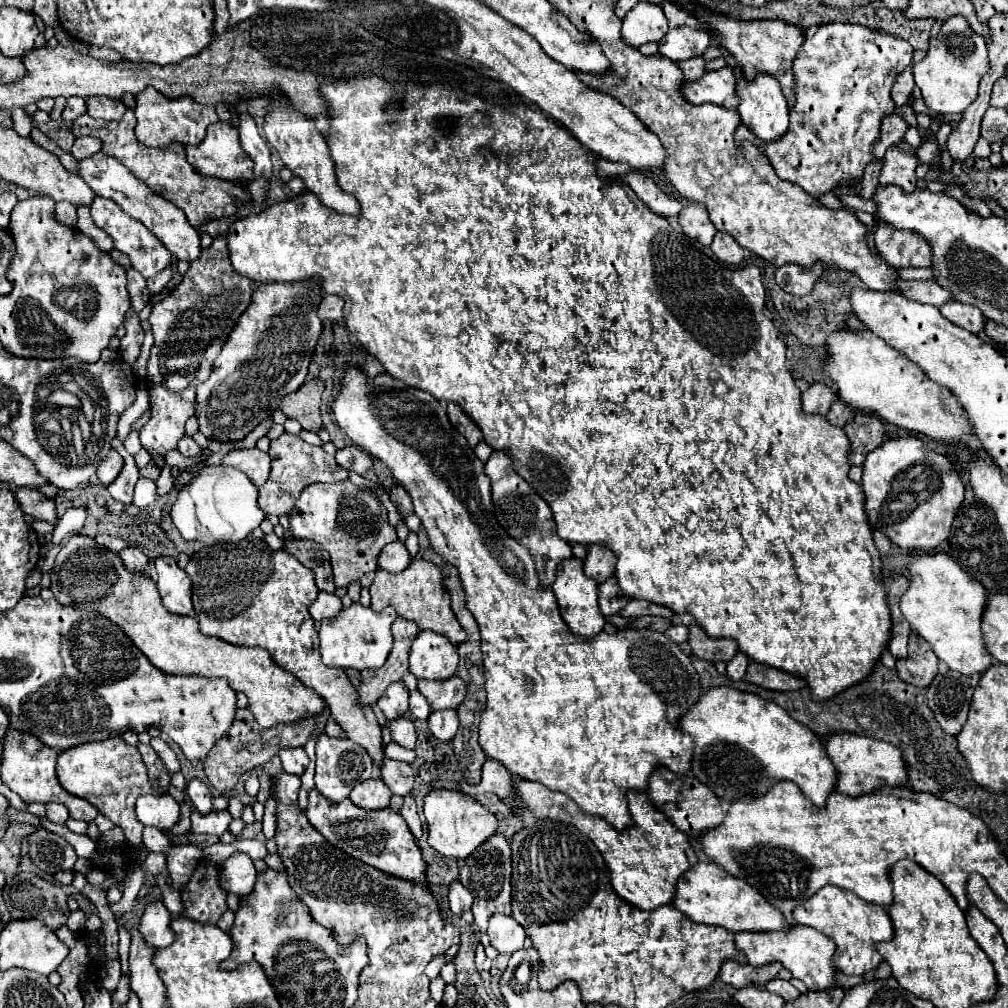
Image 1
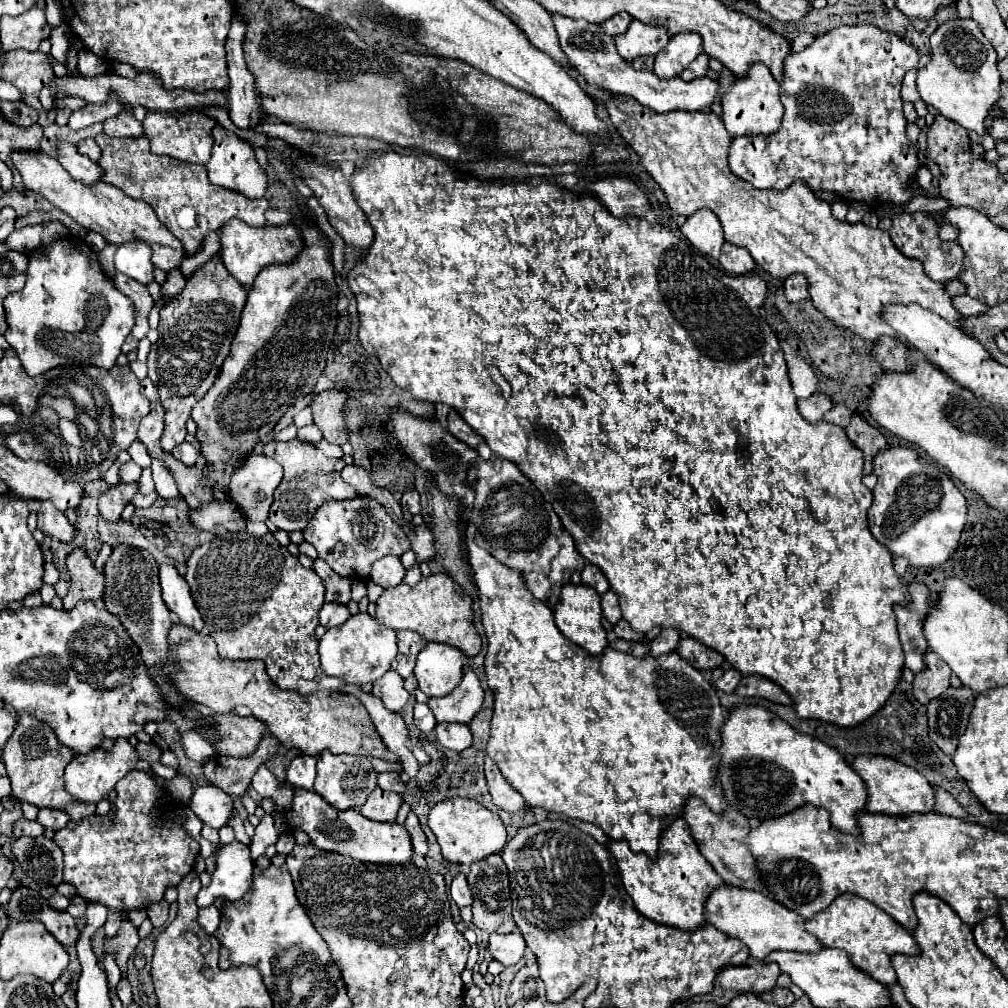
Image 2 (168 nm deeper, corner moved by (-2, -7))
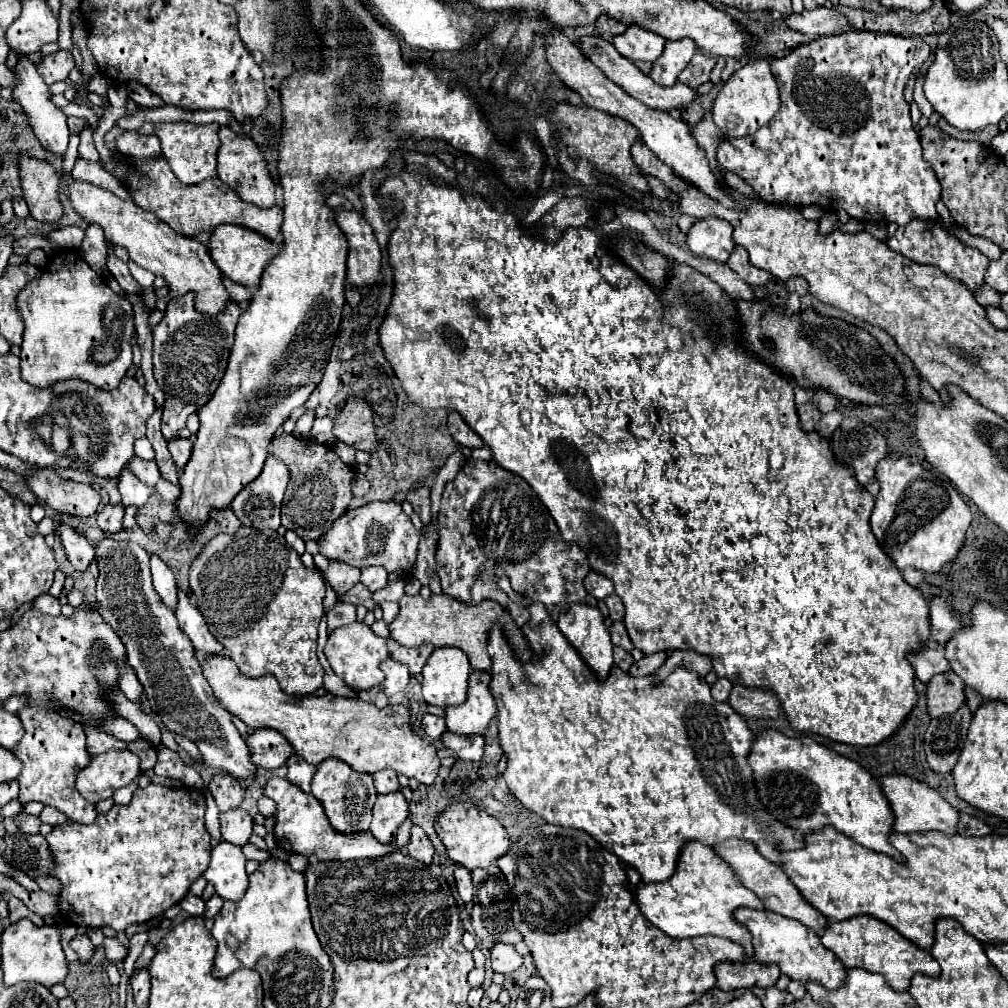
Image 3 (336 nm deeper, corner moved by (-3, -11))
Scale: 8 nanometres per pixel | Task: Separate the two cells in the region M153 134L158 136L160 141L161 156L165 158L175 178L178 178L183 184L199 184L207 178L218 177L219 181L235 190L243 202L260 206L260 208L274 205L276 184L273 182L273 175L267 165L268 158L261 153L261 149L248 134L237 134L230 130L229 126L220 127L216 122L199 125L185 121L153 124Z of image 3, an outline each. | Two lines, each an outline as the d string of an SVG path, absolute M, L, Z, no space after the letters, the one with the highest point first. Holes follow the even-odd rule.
M159 122L153 124L153 134L158 136L161 156L172 169L175 178L183 184L199 184L207 178L217 177L217 152L221 146L218 132L221 127L216 122L194 124L191 122Z
M221 126L218 132L221 146L217 152L217 177L219 181L238 193L247 204L254 204L260 208L274 205L276 184L267 165L268 158L261 153L261 149L253 142L248 134L237 134L229 126Z

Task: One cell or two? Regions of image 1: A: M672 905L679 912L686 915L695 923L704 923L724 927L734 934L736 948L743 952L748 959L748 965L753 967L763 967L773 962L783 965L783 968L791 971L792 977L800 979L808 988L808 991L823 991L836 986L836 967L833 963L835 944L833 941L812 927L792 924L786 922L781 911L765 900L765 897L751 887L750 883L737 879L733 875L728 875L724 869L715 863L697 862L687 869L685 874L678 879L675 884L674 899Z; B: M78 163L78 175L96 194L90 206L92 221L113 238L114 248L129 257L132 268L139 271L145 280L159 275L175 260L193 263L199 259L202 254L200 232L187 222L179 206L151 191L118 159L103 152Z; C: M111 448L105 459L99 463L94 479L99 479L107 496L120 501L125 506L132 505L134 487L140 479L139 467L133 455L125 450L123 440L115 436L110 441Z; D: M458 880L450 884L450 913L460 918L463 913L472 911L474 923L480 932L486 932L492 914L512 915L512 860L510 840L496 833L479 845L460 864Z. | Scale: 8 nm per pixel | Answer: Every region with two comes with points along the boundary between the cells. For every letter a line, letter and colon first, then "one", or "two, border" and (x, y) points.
A: two, border (790, 926), (785, 929), (771, 931), (739, 930), (733, 933)
B: two, border (96, 196), (111, 198), (132, 217), (144, 224), (175, 259)
C: two, border (111, 448), (119, 455), (123, 463), (116, 477), (104, 488)
D: two, border (458, 879), (472, 896), (471, 910)

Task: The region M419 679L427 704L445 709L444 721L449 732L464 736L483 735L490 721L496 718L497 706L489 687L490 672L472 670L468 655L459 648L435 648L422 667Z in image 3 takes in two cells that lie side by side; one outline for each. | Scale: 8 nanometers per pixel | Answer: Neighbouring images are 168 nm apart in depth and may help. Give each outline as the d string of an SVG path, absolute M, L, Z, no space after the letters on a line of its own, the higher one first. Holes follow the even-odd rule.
M438 647L422 667L419 679L428 705L446 709L465 702L471 665L459 648Z
M471 671L465 702L445 709L444 721L449 732L464 736L483 735L490 721L497 715L495 698L490 693L490 682L489 671Z

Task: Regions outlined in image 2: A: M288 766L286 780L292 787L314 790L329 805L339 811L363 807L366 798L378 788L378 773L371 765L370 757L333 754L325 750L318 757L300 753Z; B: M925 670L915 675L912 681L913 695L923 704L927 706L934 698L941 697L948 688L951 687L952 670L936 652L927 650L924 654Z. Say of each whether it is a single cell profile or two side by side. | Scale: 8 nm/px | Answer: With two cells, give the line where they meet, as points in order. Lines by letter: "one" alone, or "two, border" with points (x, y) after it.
A: two, border (318, 757), (315, 764), (314, 789)
B: one

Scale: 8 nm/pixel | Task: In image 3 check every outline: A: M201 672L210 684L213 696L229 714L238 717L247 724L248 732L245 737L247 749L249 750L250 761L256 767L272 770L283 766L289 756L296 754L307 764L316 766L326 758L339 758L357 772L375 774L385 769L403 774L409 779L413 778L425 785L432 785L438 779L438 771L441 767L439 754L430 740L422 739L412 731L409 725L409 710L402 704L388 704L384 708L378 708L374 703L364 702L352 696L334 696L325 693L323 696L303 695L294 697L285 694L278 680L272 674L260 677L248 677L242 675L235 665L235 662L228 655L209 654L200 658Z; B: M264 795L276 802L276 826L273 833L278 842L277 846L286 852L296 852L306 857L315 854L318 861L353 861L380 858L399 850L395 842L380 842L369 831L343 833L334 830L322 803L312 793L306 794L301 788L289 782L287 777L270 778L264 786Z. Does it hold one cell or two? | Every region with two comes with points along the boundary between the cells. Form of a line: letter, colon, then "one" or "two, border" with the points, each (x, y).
A: two, border (250, 731), (260, 726), (272, 727), (292, 747), (293, 753)
B: one

